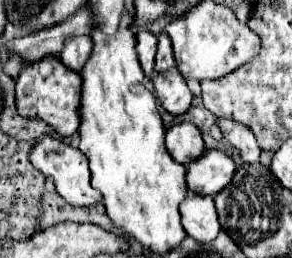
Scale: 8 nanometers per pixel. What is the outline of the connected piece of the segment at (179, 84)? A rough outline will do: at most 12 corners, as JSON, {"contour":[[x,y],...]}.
{"contour":[[178,68],[154,76],[156,96],[172,116],[190,108],[192,92]]}

